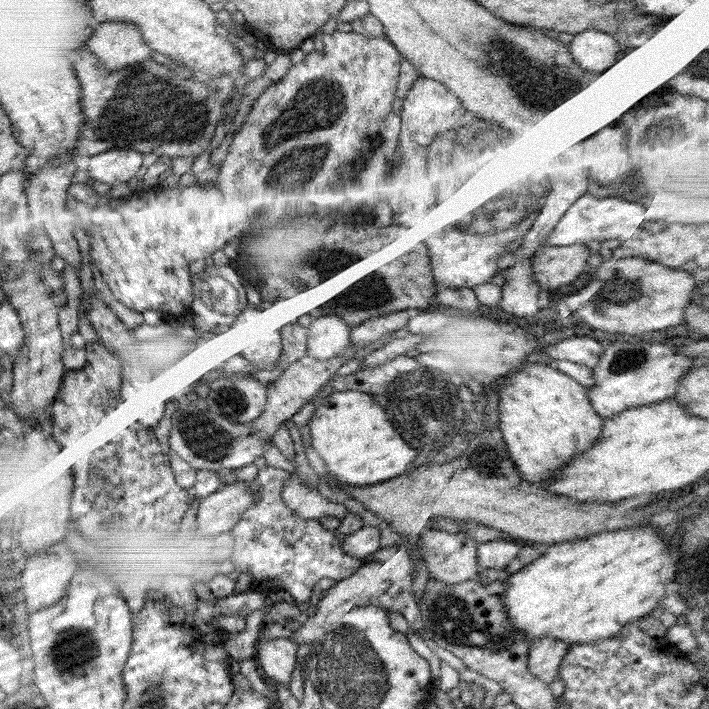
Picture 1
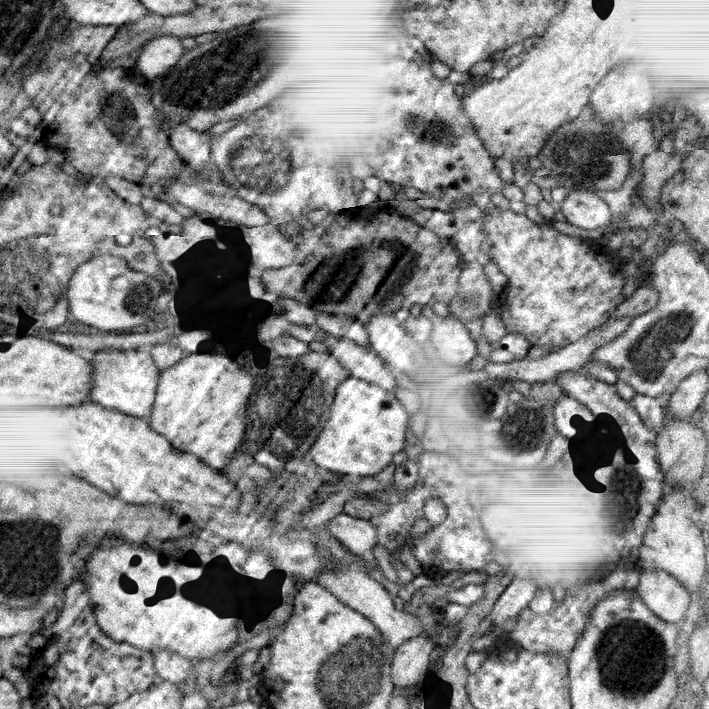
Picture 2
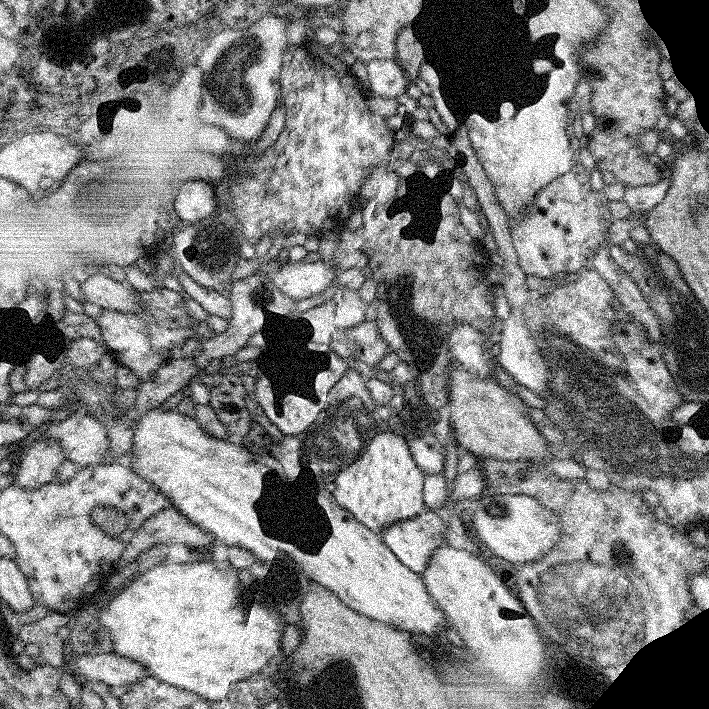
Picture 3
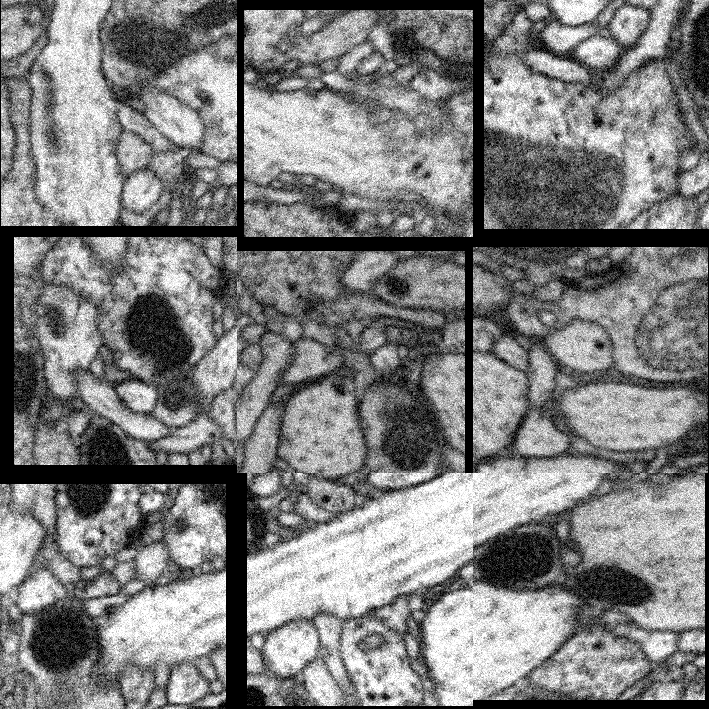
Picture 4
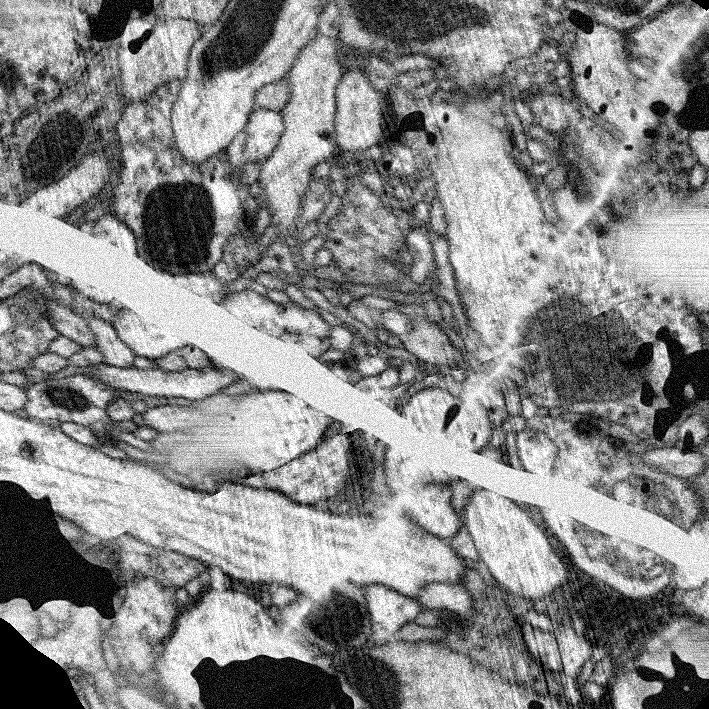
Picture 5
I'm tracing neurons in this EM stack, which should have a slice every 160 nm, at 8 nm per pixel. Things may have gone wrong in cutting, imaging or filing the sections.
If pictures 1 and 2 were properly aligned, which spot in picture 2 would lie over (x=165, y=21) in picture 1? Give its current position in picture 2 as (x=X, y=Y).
(x=585, y=51)

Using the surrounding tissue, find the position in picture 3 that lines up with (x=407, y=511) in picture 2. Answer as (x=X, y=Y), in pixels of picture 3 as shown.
(x=206, y=385)

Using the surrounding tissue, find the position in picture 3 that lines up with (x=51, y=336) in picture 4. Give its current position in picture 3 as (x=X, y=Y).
(x=211, y=74)

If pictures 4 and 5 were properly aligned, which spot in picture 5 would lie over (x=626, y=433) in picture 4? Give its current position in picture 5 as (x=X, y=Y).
(x=517, y=574)

